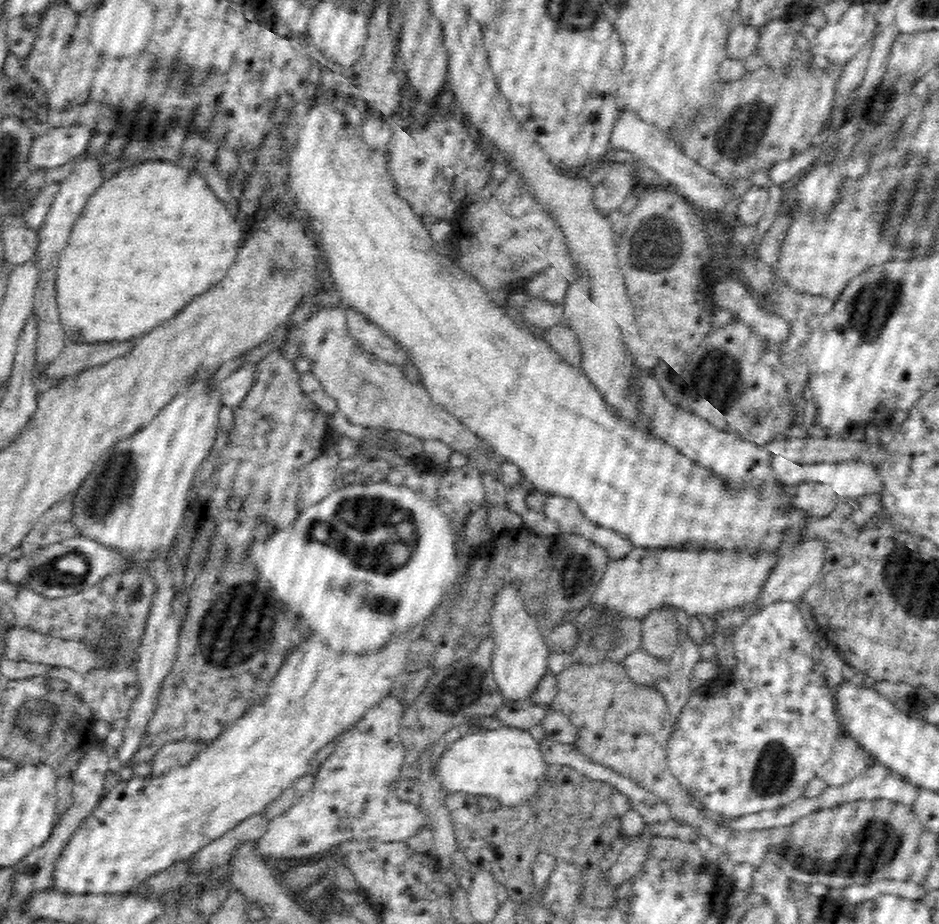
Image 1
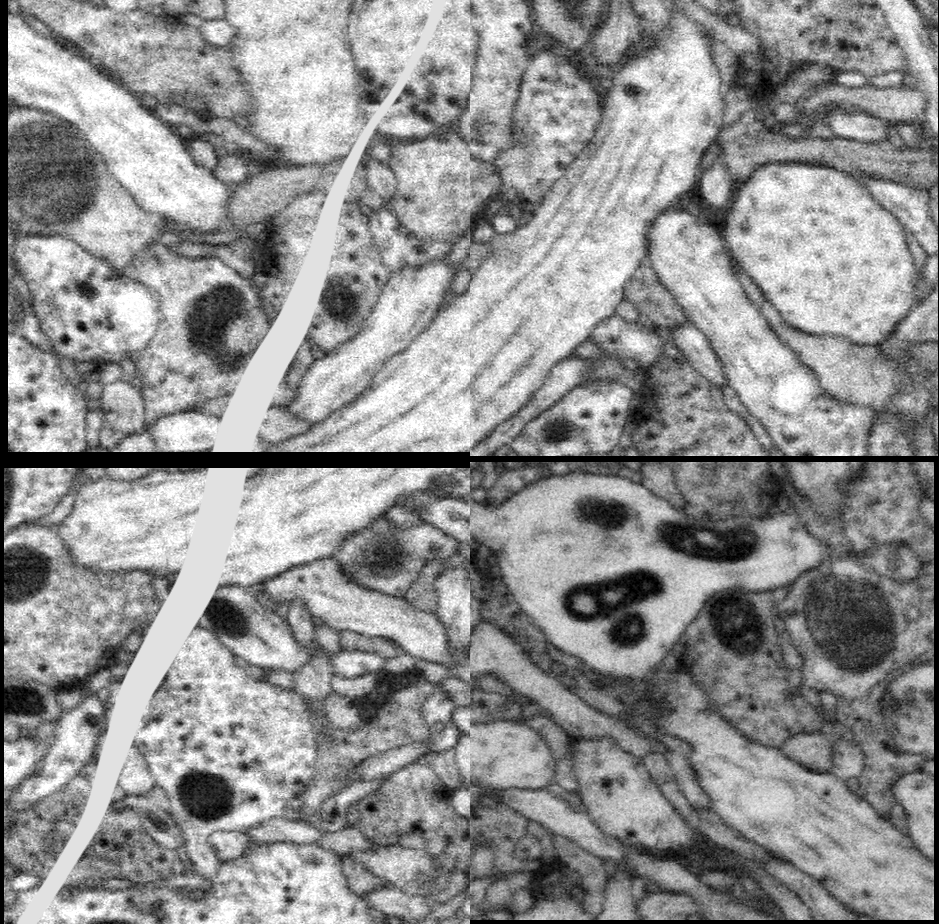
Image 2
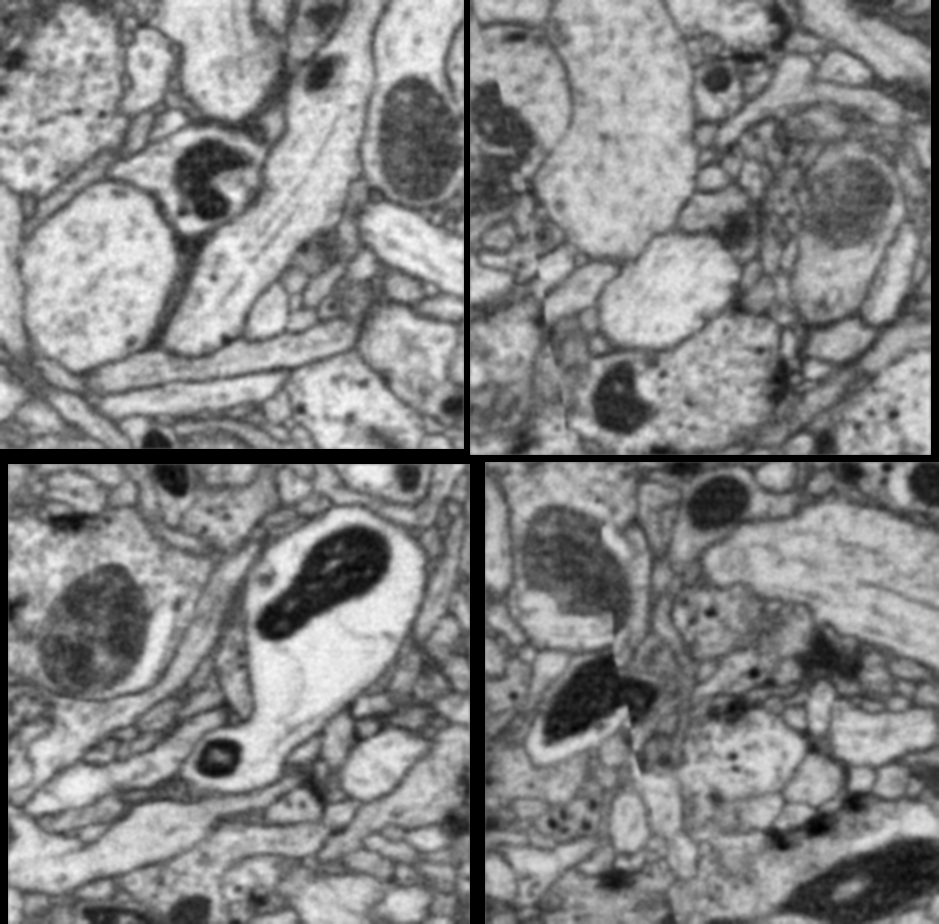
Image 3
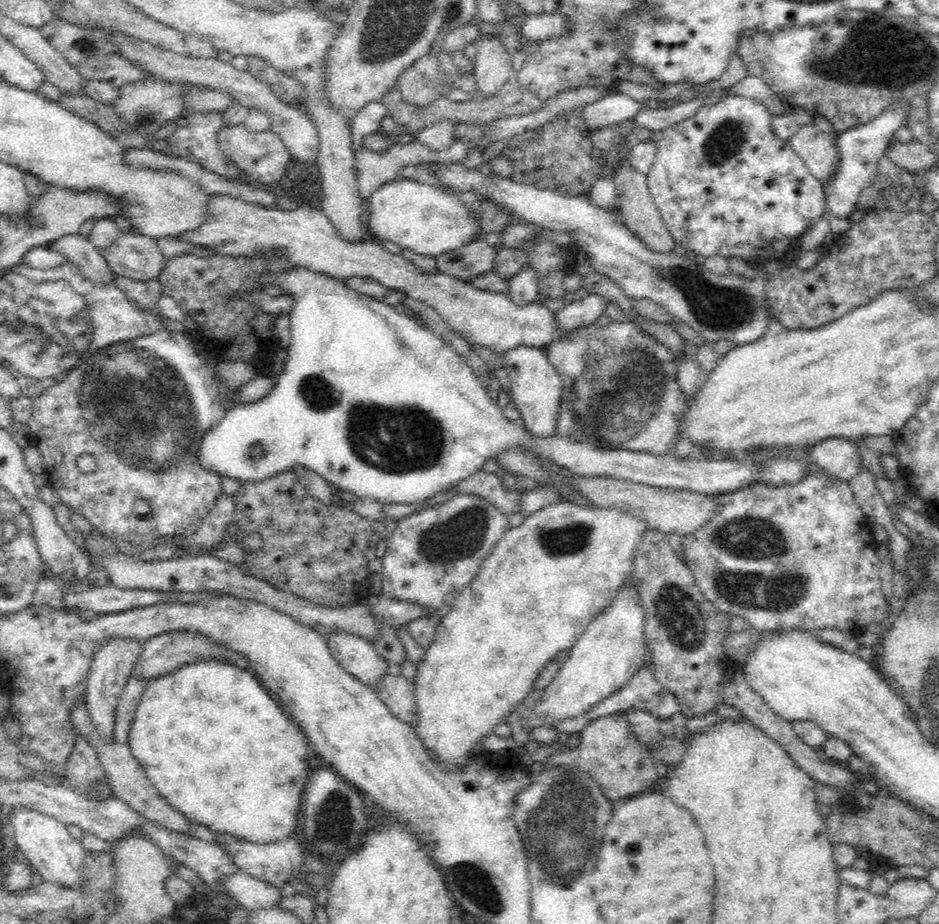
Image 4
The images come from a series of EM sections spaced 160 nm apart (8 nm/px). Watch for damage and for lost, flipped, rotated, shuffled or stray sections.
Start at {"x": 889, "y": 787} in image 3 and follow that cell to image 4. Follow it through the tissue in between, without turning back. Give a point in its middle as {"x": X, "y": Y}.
{"x": 912, "y": 156}

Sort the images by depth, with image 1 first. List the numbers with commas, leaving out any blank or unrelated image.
1, 2, 4, 3

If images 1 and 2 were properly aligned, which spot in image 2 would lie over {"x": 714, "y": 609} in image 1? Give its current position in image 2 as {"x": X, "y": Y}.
{"x": 262, "y": 617}

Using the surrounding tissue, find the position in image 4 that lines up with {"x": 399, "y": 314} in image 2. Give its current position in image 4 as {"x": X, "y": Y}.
{"x": 627, "y": 623}

